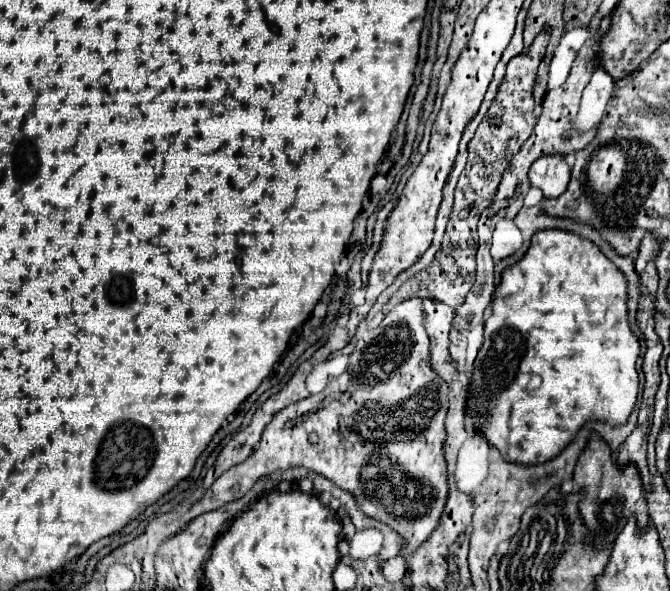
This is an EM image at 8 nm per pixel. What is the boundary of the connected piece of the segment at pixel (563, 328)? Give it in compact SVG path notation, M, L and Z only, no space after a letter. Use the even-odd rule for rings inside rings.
M544 230L532 236L532 244L526 252L526 256L506 268L502 272L502 280L498 284L498 290L494 294L492 302L492 314L484 322L484 344L474 360L472 366L472 388L468 392L468 408L472 422L468 424L468 432L480 432L488 446L496 448L504 460L512 464L544 464L546 460L556 458L560 450L564 450L580 432L580 428L586 422L606 422L610 426L622 426L628 422L628 416L632 414L632 408L636 404L636 394L638 394L638 372L636 372L636 358L640 354L640 342L630 330L628 324L628 312L626 312L626 278L624 274L594 246L592 242L570 234L562 230ZM532 376L540 376L540 388L536 392L528 392L526 386Z

